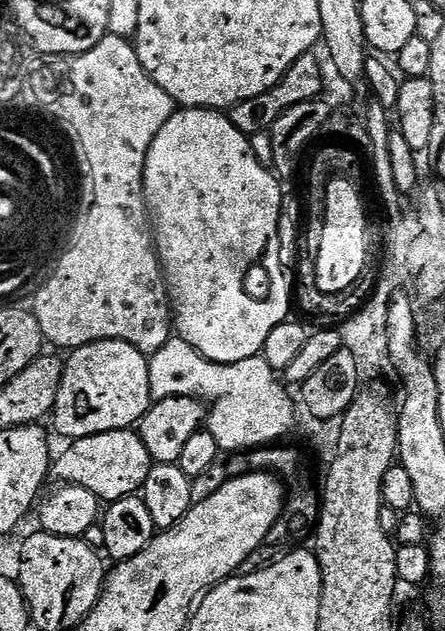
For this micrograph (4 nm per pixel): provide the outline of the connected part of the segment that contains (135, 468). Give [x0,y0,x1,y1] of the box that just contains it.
[54,429,153,504]

